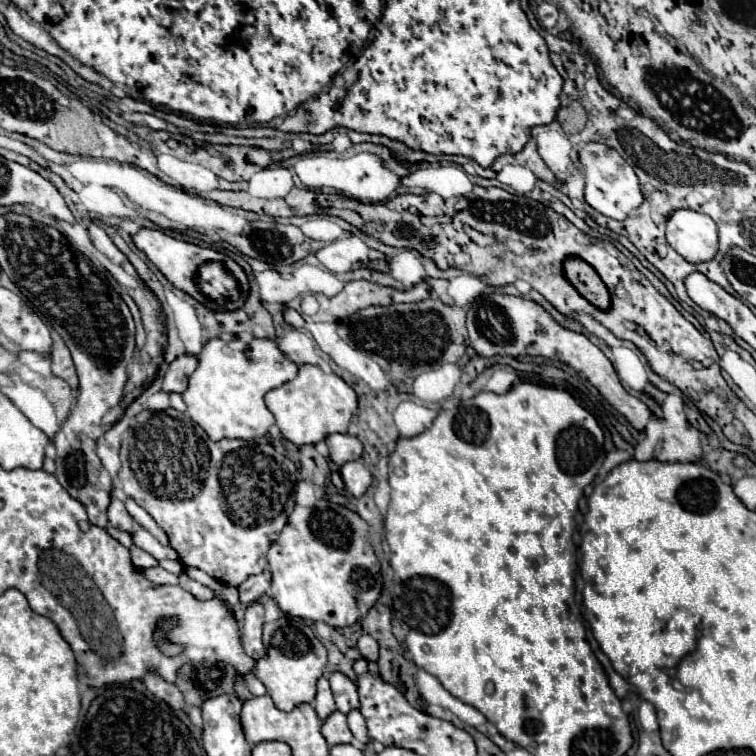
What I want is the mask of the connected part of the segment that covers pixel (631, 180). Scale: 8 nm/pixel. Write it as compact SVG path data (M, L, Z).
M587 143L579 149L579 169L585 175L585 201L605 217L623 221L633 209L637 209L645 197L641 183L633 167L609 145L605 143Z

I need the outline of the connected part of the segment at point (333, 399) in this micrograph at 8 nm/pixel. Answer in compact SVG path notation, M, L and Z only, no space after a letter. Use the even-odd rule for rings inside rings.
M301 365L293 381L287 381L279 389L271 389L265 395L265 403L275 415L283 437L295 445L317 443L331 433L345 433L353 413L357 411L355 391L339 375L325 373L317 365Z

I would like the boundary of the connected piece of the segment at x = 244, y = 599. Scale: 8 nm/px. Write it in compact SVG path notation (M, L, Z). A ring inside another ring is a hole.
M265 569L263 573L255 575L255 577L249 577L247 581L243 581L239 585L239 595L241 595L241 603L243 605L249 605L249 603L255 603L259 601L271 587L271 571Z

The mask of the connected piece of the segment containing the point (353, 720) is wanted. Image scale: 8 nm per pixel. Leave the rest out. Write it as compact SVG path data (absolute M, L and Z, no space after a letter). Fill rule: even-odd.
M351 711L351 713L347 715L347 723L349 723L349 729L351 729L351 733L353 733L353 737L355 737L357 741L361 741L363 745L367 745L367 743L371 741L369 731L367 731L367 725L365 725L365 721L363 721L363 715L361 715L359 711Z

